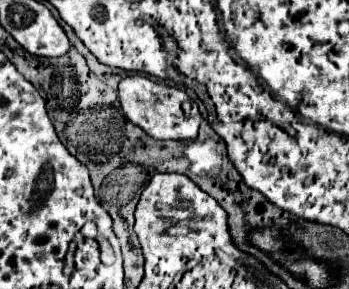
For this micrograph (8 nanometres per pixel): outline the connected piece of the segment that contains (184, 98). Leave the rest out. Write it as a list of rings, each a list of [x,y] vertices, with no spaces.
[[[128,76],[120,82],[118,96],[120,96],[124,116],[132,124],[140,126],[148,136],[156,140],[184,140],[184,138],[198,136],[200,112],[196,102],[192,102],[184,90],[154,82],[146,76]]]

